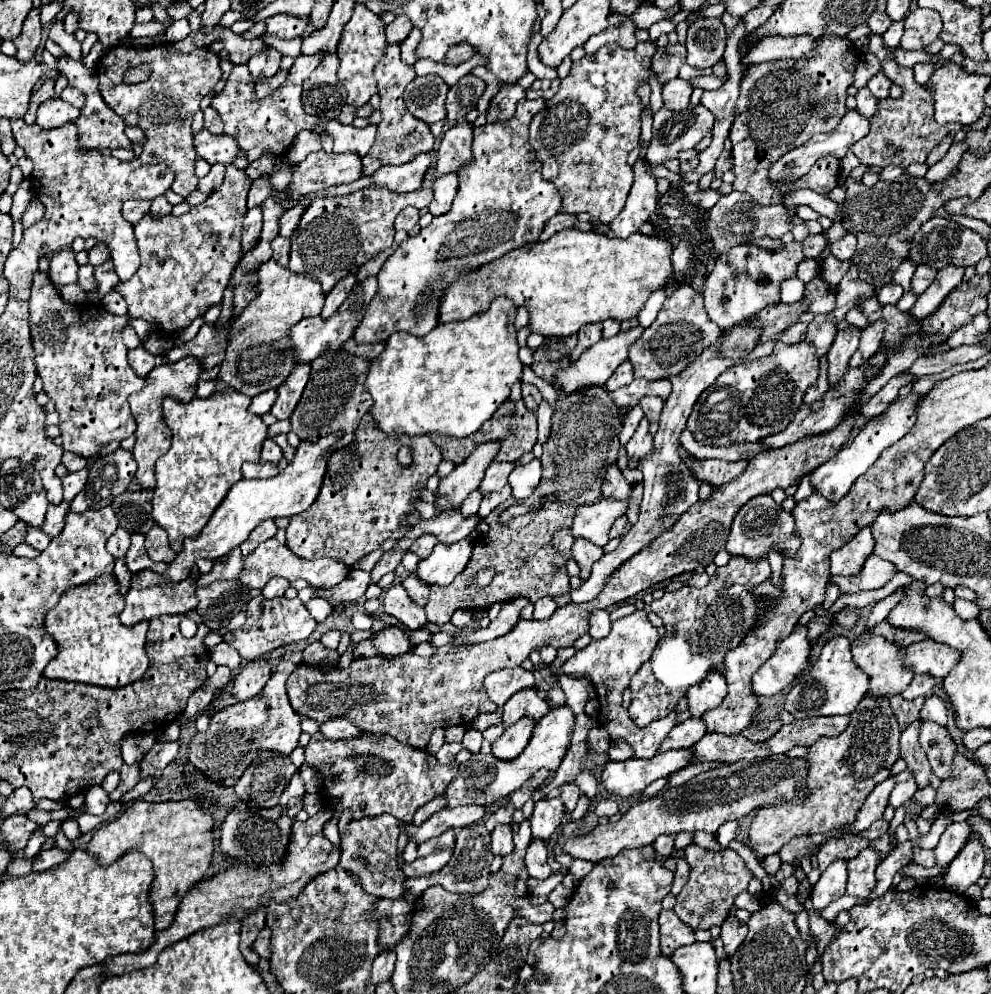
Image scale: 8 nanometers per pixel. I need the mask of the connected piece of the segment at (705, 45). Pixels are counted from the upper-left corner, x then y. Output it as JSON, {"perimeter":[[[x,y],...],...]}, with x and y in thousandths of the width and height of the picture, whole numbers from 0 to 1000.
{"perimeter":[[[727,18],[702,20],[694,28],[692,48],[694,48],[694,64],[700,68],[718,68],[731,54],[733,34]]]}

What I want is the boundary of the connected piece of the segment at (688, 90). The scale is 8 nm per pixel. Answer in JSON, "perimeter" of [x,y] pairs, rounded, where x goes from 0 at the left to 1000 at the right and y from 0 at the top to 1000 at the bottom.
{"perimeter":[[[680,78],[670,85],[668,89],[668,99],[670,99],[670,109],[674,111],[690,111],[696,105],[696,95],[698,95],[698,85],[694,85],[688,78]]]}

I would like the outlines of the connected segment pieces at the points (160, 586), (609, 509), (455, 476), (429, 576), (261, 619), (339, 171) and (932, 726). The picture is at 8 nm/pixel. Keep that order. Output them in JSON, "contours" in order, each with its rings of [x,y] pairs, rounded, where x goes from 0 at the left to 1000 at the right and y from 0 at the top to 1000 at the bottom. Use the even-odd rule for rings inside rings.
{"contours":[[[[200,571],[194,573],[194,577],[188,581],[188,584],[182,584],[182,586],[168,586],[163,584],[161,577],[157,575],[139,575],[133,579],[133,590],[131,594],[127,596],[125,604],[127,604],[127,610],[125,614],[121,616],[121,626],[125,630],[135,630],[143,624],[153,624],[155,620],[163,620],[163,618],[188,618],[192,614],[196,614],[200,610],[200,602],[198,602],[198,584],[200,584],[202,575]]],[[[605,501],[599,507],[589,507],[581,513],[577,523],[579,541],[591,541],[601,549],[609,549],[614,545],[616,527],[634,515],[634,505],[624,505],[618,501]]],[[[488,445],[488,447],[484,447],[468,463],[468,467],[460,469],[450,481],[444,483],[442,497],[444,499],[452,499],[458,505],[458,511],[452,511],[452,513],[464,511],[466,503],[474,495],[478,495],[478,493],[484,491],[484,485],[488,481],[488,475],[496,467],[496,463],[501,461],[503,455],[505,455],[505,447],[503,445]]],[[[476,541],[462,543],[458,547],[442,547],[436,557],[428,561],[420,573],[420,577],[430,584],[430,588],[452,590],[472,567],[476,559]]],[[[258,600],[250,606],[246,630],[240,634],[228,636],[226,646],[238,652],[240,658],[252,666],[252,664],[260,664],[262,660],[266,660],[268,656],[276,652],[311,644],[317,632],[319,632],[319,624],[315,622],[315,618],[309,614],[309,610],[301,602],[291,604],[285,600],[285,602],[268,604],[266,600]]],[[[327,151],[315,153],[305,165],[299,167],[293,195],[281,195],[281,201],[305,203],[307,195],[323,193],[331,187],[353,185],[365,177],[365,159],[359,153],[329,155]]],[[[930,726],[928,730],[928,748],[938,765],[938,771],[947,783],[957,783],[961,773],[961,763],[965,759],[963,744],[957,734],[947,730],[945,726]]]]}

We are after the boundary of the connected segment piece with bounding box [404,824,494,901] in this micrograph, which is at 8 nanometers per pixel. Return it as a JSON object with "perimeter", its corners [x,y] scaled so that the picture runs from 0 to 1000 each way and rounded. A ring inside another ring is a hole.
{"perimeter":[[[488,829],[470,831],[460,841],[460,851],[458,851],[454,867],[438,879],[432,879],[426,883],[412,883],[408,887],[408,903],[411,906],[416,906],[418,901],[423,903],[430,893],[434,893],[438,889],[444,889],[454,897],[486,897],[486,893],[490,893],[490,889],[492,889],[492,881],[494,881],[492,873],[494,873],[496,865],[498,865],[498,859],[494,853],[494,837],[490,835],[490,831]]]}

